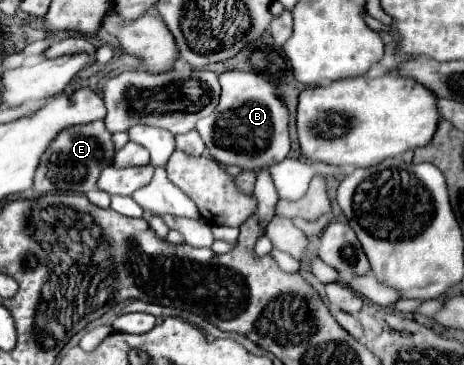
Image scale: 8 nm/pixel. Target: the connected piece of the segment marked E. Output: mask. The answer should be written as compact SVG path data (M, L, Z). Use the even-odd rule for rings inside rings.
M90 122L74 128L64 128L52 142L50 148L42 154L42 160L38 164L38 172L34 174L32 188L36 192L50 192L50 190L62 190L62 192L88 192L96 188L96 180L100 176L100 170L104 166L112 164L114 146L110 140L110 132L104 128L104 122Z

